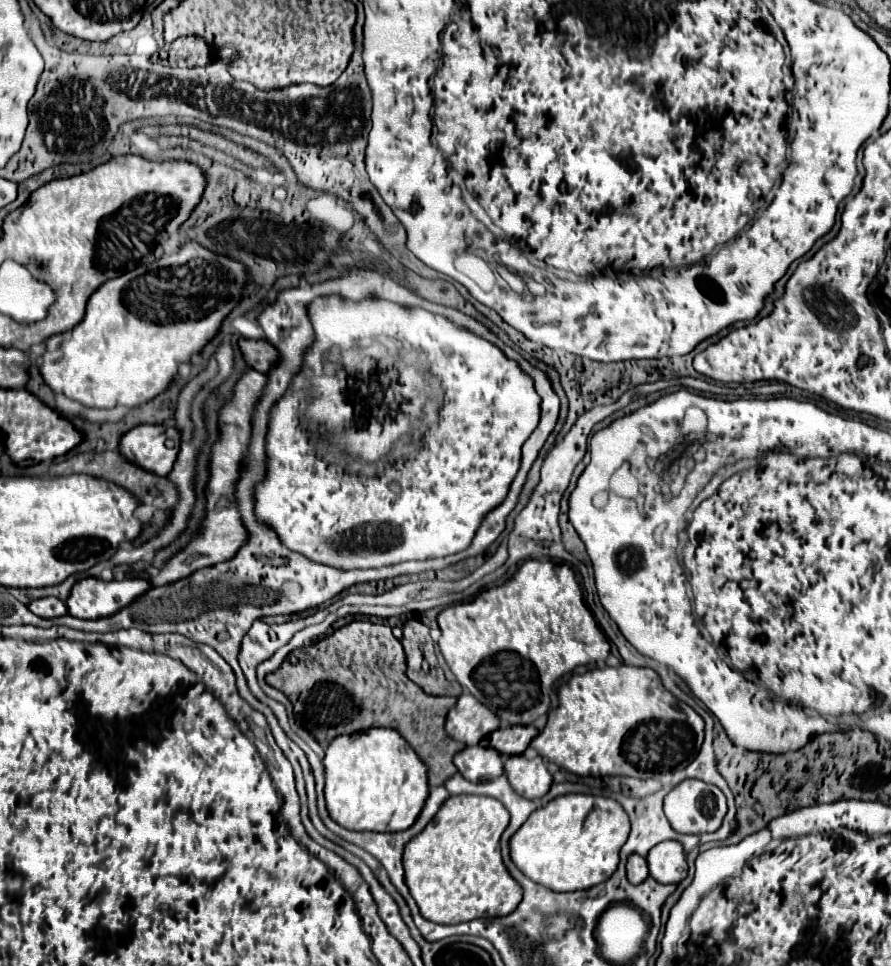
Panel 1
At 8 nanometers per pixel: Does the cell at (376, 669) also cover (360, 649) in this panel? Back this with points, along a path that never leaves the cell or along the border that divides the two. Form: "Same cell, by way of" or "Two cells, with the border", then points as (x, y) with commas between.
Same cell, by way of (362, 661)

